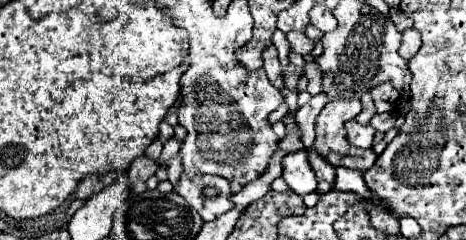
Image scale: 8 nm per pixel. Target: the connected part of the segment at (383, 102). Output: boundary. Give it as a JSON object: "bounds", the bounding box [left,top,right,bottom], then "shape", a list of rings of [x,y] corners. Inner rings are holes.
{"bounds":[371,83,401,113],"shape":[[[389,83],[377,85],[377,89],[373,89],[371,95],[373,95],[373,101],[375,101],[377,113],[393,111],[393,109],[395,109],[395,103],[401,99],[401,93],[395,91],[395,87],[389,85]]]}

